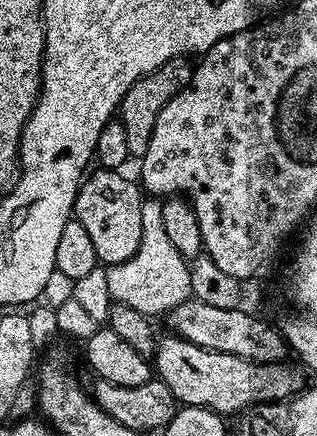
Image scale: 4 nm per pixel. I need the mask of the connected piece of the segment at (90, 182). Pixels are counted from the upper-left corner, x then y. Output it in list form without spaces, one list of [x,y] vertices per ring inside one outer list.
[[[92,169],[79,183],[75,197],[74,221],[79,222],[85,232],[89,232],[93,248],[104,267],[119,267],[133,256],[133,252],[137,252],[137,244],[141,244],[141,208],[145,198],[140,187],[123,174],[118,169]]]

